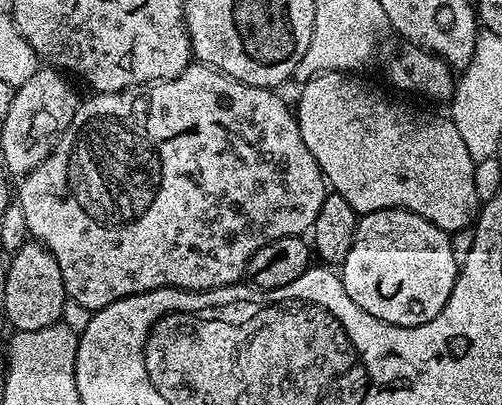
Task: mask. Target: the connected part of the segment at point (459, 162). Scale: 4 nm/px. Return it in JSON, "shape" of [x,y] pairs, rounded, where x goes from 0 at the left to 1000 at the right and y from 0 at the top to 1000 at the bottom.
{"shape":[[[641,180],[622,190],[600,212],[602,232],[590,257],[598,333],[606,333],[606,353],[614,353],[614,373],[622,373],[655,464],[685,481],[717,531],[759,516],[811,516],[853,541],[890,580],[932,563],[956,514],[944,440],[948,400],[932,383],[932,363],[924,363],[924,343],[916,343],[904,301],[888,284],[871,289],[841,269],[791,259],[701,193],[685,180]]]}

